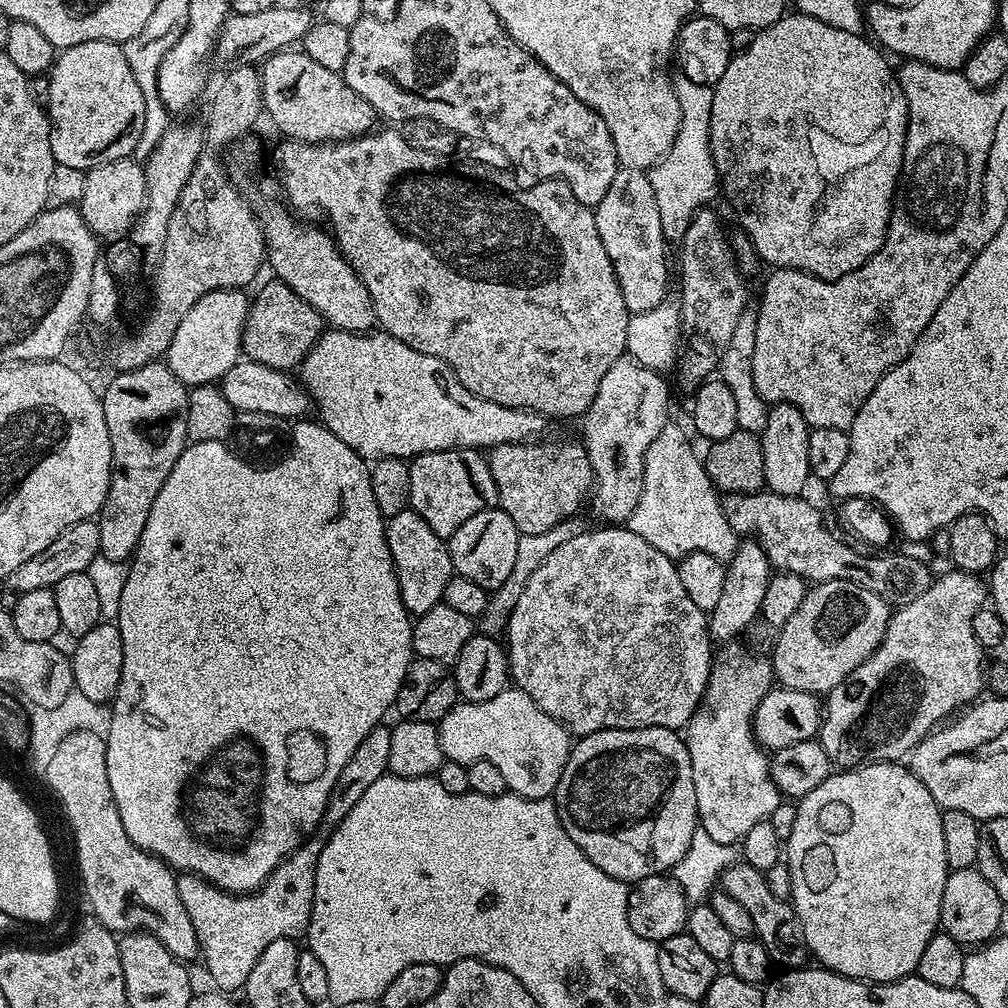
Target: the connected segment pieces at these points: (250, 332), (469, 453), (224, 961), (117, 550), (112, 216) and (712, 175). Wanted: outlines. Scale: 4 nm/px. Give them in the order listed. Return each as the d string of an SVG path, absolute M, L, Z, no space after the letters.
M275 278L269 280L269 284L261 286L256 297L251 297L242 334L242 352L247 359L262 366L292 370L303 362L305 354L316 345L316 339L325 331L326 322L318 310L314 310L310 302L298 298L290 286Z
M447 448L441 452L427 452L415 457L409 463L410 470L410 498L408 503L413 512L416 512L434 530L434 534L445 538L454 534L466 518L474 518L483 508L495 508L500 503L498 486L494 484L494 474L488 465L488 457L483 451L474 448Z
M319 839L305 840L268 875L261 888L247 894L224 892L200 876L177 875L178 898L182 898L186 914L190 914L194 934L200 943L200 956L219 991L232 994L235 988L236 991L243 989L250 978L250 970L254 970L254 962L262 958L262 950L266 950L270 942L278 942L283 936L300 938L307 933L321 847Z
M164 362L151 363L129 372L116 372L113 377L108 389L102 392L106 430L110 430L112 477L106 502L98 513L100 555L105 556L106 559L128 562L136 552L138 542L142 538L142 530L146 530L146 518L150 518L150 506L154 506L154 498L158 498L158 490L162 490L166 478L170 478L170 470L174 470L174 462L178 462L178 458L189 443L186 430L189 389Z
M125 158L102 166L94 166L83 173L84 185L80 188L78 207L92 235L97 238L127 233L140 217L140 211L148 201L144 165Z
M685 78L675 81L678 106L682 108L682 122L678 126L678 138L659 162L647 169L650 186L654 186L654 198L658 201L658 214L662 214L662 234L665 241L680 242L690 226L696 211L718 196L716 163L710 146L710 110L712 88L698 85Z

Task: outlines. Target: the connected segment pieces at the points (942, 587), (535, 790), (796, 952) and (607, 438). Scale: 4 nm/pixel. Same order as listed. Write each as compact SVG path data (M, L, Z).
M951 571L945 576L937 575L926 594L893 611L878 650L874 650L874 654L866 658L858 670L854 670L841 684L834 686L832 692L827 693L824 721L820 724L818 739L822 750L826 750L837 769L896 762L907 757L937 725L947 721L957 710L971 705L981 695L979 692L985 691L986 649L978 642L978 638L974 638L972 623L974 614L985 607L990 592L977 573Z
M508 686L500 694L495 694L494 698L482 702L458 702L436 724L436 733L444 759L466 765L483 760L491 762L493 766L498 766L498 770L502 770L502 778L506 778L509 793L531 800L547 800L555 793L574 743L562 721L546 714L538 702L530 698L530 694L515 686Z
M737 862L720 874L718 884L726 894L730 894L730 898L734 898L734 902L739 902L749 912L756 927L755 935L766 946L773 965L791 970L805 967L809 963L810 953L796 911L789 901L777 898L770 891L765 873L754 870L754 866L749 864Z
M625 354L621 356L618 362L614 362L614 366L610 366L610 370L606 370L606 375L602 377L602 386L598 390L598 394L594 398L594 402L588 407L587 412L582 417L584 423L584 437L582 443L588 452L588 457L592 463L592 475L594 477L594 487L590 493L590 508L592 504L592 512L594 515L604 519L608 524L622 524L625 523L634 506L638 506L640 495L642 494L642 478L644 477L644 463L646 462L646 450L650 450L657 443L656 439L661 439L665 424L669 423L670 416L668 416L668 384L664 381L665 377L661 373L655 372L652 368L648 368L644 364L639 364L637 360L633 360L631 356Z

